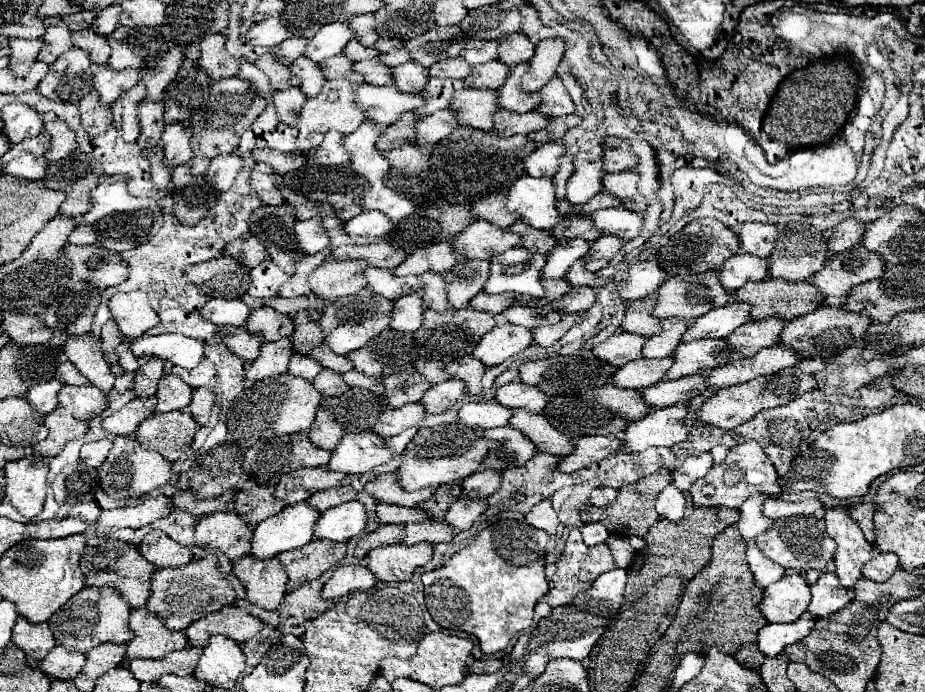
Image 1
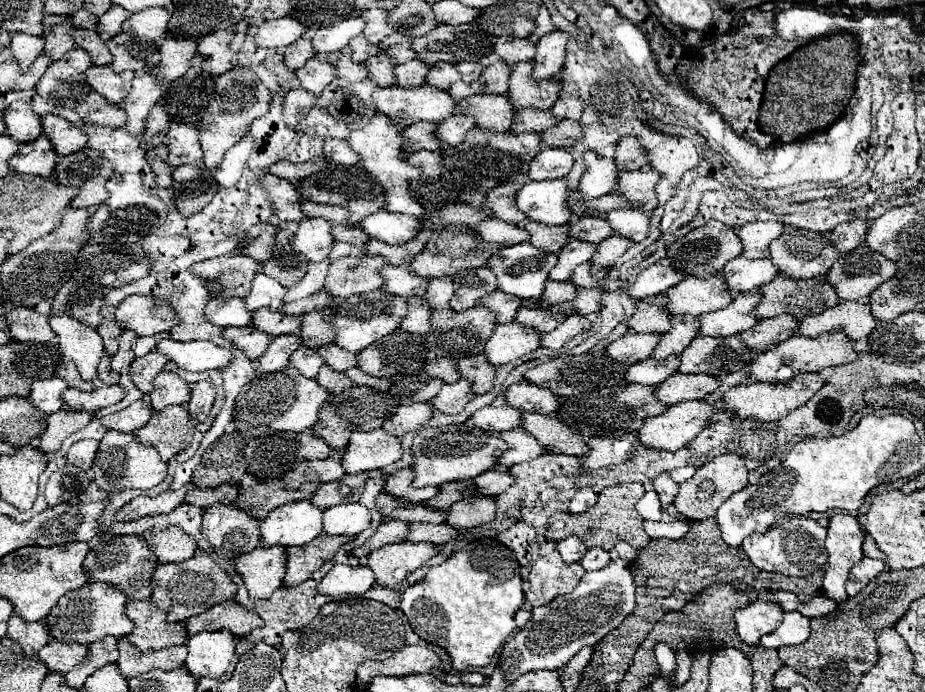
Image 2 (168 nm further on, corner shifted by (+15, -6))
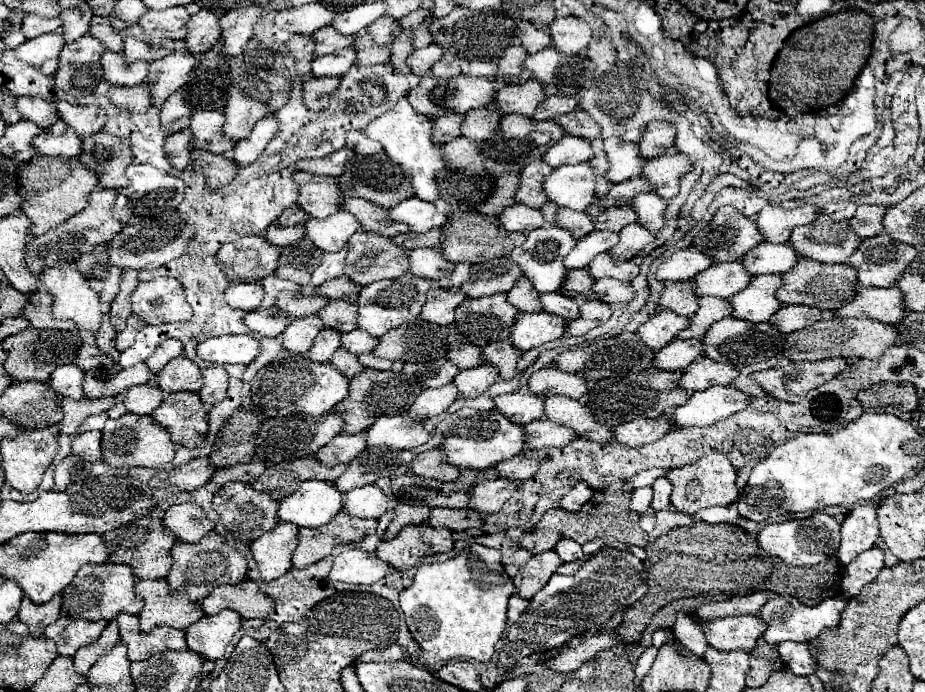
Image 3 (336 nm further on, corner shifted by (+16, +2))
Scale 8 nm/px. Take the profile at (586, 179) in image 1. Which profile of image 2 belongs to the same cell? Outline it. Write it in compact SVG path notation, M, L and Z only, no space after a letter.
M585 152L583 160L587 164L587 170L583 172L579 188L577 188L583 200L593 200L593 198L613 192L613 186L619 178L619 172L613 160L601 158L597 152Z

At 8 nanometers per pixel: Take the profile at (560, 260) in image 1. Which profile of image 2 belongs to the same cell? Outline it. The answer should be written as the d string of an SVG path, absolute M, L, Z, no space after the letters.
M571 238L569 244L565 244L565 248L561 248L561 252L557 254L557 266L553 268L553 272L549 272L549 280L559 280L559 282L569 280L573 268L583 262L589 262L595 250L597 250L595 244Z

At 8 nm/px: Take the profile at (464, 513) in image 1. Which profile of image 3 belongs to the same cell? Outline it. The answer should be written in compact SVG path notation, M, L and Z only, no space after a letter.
M498 478L492 482L480 482L470 492L472 494L470 506L482 514L498 512L504 506L504 502L514 494L516 488L518 488L518 484L514 480L508 480L508 478Z

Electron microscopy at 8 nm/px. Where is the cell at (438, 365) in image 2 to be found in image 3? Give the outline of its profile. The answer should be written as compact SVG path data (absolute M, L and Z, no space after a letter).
M456 342L450 350L448 350L448 360L454 362L460 370L472 368L472 366L480 366L482 360L482 348L474 346L474 344L462 344Z

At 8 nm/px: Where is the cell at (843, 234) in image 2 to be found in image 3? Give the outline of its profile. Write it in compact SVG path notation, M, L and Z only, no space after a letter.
M862 204L856 210L856 216L850 220L850 228L862 238L872 238L884 230L882 218L886 214L886 206L874 206L874 204Z

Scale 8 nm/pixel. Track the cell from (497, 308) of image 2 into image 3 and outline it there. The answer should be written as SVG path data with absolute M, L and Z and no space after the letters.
M520 278L520 282L508 292L508 302L522 312L542 312L540 308L540 294L532 288L528 278Z

